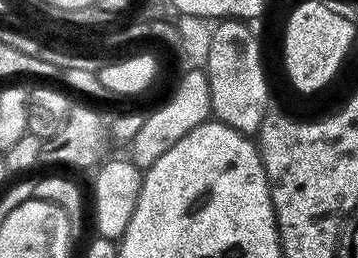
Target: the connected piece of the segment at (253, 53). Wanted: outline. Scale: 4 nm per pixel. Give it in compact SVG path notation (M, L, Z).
M228 17L214 24L205 70L211 93L211 113L218 122L251 137L258 132L261 121L269 113L271 91L263 72L263 51L259 39L251 32L250 22Z

